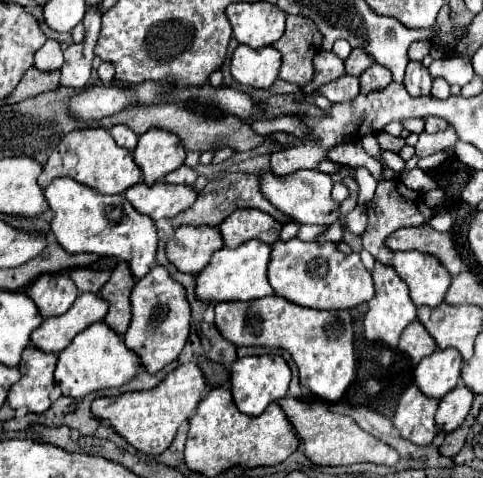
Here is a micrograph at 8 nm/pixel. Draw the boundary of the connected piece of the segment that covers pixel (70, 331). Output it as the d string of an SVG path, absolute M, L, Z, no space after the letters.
M81 293L77 303L57 319L43 319L43 323L33 331L31 343L47 353L61 353L71 345L73 337L81 333L91 323L103 321L109 311L109 303L95 293Z

